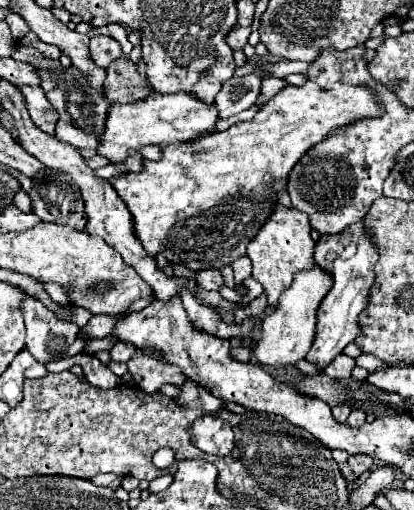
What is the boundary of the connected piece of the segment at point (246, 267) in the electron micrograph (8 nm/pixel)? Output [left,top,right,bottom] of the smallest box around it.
[232,257,250,285]

